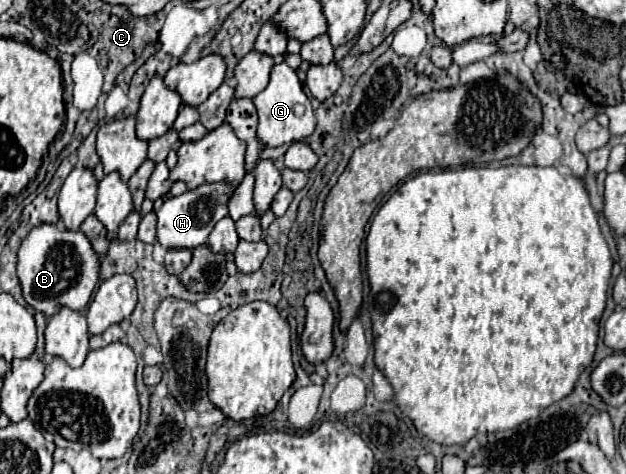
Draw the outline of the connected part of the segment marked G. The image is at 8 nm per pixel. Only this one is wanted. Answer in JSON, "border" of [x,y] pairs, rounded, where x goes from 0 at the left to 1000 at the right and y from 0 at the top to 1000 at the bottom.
{"border":[[[438,135],[431,177],[403,211],[412,232],[412,300],[428,312],[489,295],[505,274],[505,249],[492,203],[482,190],[476,156],[460,135]]]}

